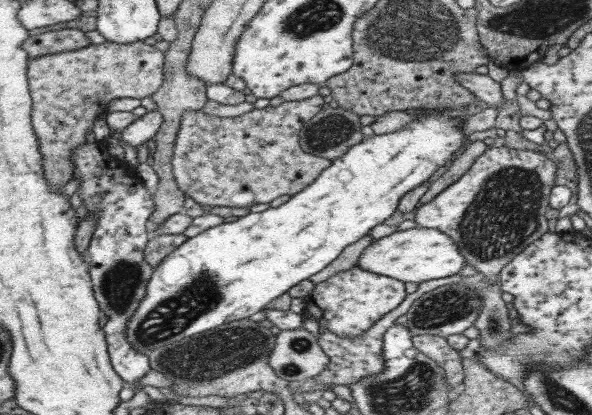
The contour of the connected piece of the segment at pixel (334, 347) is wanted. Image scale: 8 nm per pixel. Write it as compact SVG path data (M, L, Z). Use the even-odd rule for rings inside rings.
M478 272L474 276L469 277L459 277L459 275L449 276L446 278L429 280L426 282L422 282L419 284L418 289L413 293L407 293L402 304L399 304L392 312L388 312L386 316L380 317L380 320L376 322L376 324L372 324L372 328L368 328L364 334L360 334L360 336L354 336L353 338L344 338L342 336L338 336L336 332L330 332L328 328L324 328L324 326L319 326L320 336L317 338L318 344L322 349L324 349L324 353L328 355L330 364L328 364L328 368L324 370L324 372L320 372L318 376L313 377L315 382L322 384L330 384L330 386L335 386L338 384L345 384L346 386L350 386L362 379L362 377L369 378L372 375L376 375L376 373L382 373L382 369L384 369L384 356L382 356L382 347L383 347L383 338L385 332L394 325L396 319L402 314L407 314L408 309L411 307L412 303L418 299L420 296L425 294L426 292L430 292L430 290L434 290L436 288L440 288L440 286L450 286L450 284L468 284L469 286L475 286L476 288L484 283L484 275L481 272Z

